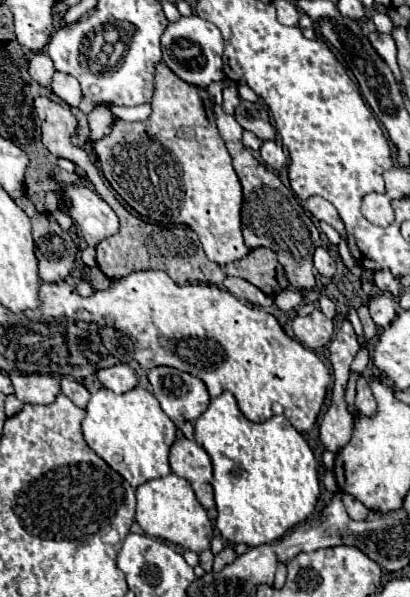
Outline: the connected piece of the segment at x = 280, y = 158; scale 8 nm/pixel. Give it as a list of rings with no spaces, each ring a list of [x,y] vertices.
[[[263,141],[261,149],[259,149],[259,155],[265,161],[265,165],[269,165],[271,169],[281,169],[287,163],[287,157],[285,157],[283,149],[275,141]]]

